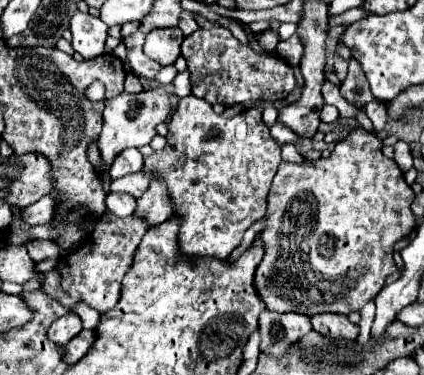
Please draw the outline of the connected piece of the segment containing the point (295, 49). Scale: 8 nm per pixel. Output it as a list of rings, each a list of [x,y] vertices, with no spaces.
[[[293,35],[291,39],[283,41],[277,45],[277,53],[289,63],[289,65],[297,65],[299,59],[301,59],[301,51],[303,51],[303,45],[299,41],[297,35]]]

